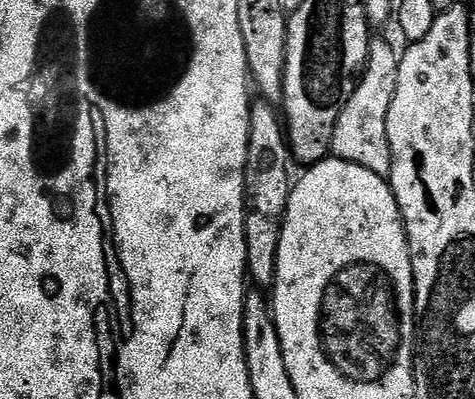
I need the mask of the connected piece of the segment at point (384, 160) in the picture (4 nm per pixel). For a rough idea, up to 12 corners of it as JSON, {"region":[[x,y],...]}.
{"region":[[374,38],[332,154],[387,177],[398,52]]}

